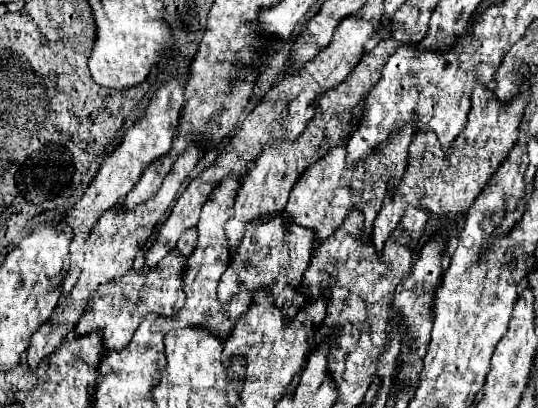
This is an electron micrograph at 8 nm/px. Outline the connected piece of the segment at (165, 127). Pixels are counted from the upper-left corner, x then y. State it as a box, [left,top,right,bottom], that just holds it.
[64,79,184,233]

